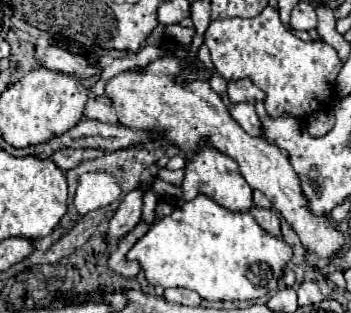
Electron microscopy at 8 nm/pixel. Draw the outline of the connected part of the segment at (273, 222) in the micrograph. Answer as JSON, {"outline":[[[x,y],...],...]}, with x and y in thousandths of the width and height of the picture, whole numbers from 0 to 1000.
{"outline":[[[718,665],[712,684],[729,696],[729,709],[735,709],[769,754],[803,760],[803,741],[798,741],[798,696],[792,696],[792,684],[786,684],[775,665],[769,665],[769,671]]]}

